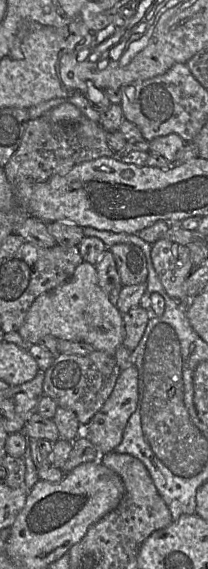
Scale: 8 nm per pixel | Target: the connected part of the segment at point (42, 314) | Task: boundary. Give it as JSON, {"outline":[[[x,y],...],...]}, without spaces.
{"outline":[[[85,261],[76,267],[70,279],[34,300],[18,333],[31,344],[50,335],[57,339],[90,344],[96,351],[113,357],[117,348],[123,345],[125,337],[123,314],[99,286],[94,265]]]}

